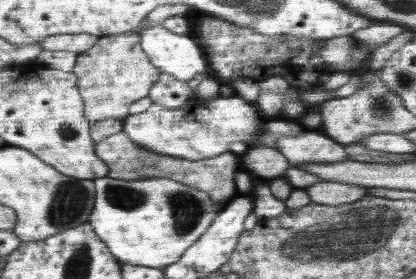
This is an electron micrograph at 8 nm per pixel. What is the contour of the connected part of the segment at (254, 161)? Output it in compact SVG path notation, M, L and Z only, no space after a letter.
M250 146L239 162L240 170L268 180L282 176L284 171L292 166L279 150L266 146Z

